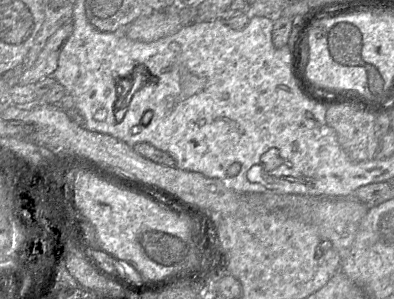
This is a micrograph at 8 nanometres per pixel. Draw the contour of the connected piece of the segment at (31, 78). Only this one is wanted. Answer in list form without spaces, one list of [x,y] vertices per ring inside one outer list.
[[[72,20],[61,26],[47,40],[35,63],[21,74],[16,83],[20,85],[35,84],[46,77],[52,76],[57,68],[59,55],[72,31]]]

